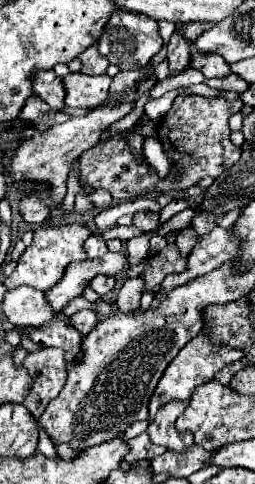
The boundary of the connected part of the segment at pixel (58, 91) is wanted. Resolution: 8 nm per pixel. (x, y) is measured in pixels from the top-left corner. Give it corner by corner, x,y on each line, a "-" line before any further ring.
43,71
37,73
33,81
33,91
39,99
43,99
51,109
59,111
65,107
65,89
63,89
63,79
57,77
53,71

